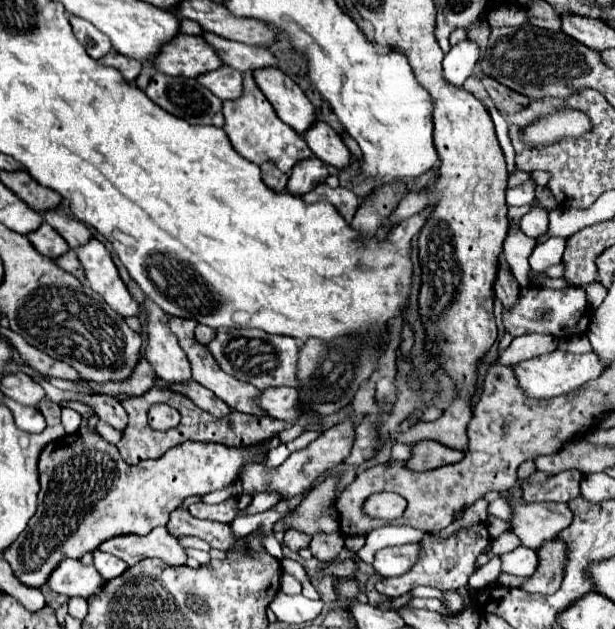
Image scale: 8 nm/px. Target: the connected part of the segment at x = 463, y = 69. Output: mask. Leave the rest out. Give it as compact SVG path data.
M463 39L451 47L443 59L443 77L453 87L461 87L467 77L473 75L479 61L479 45L471 39Z

